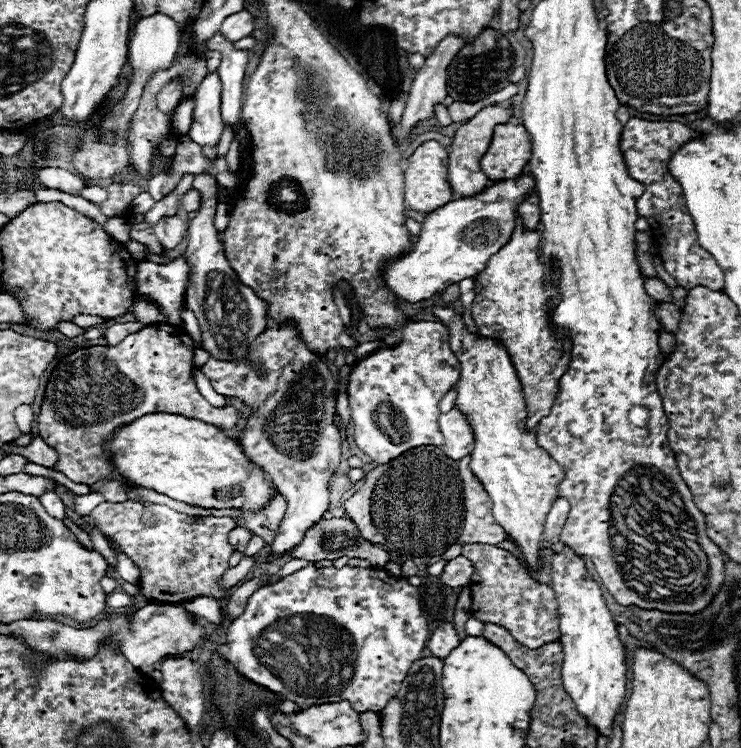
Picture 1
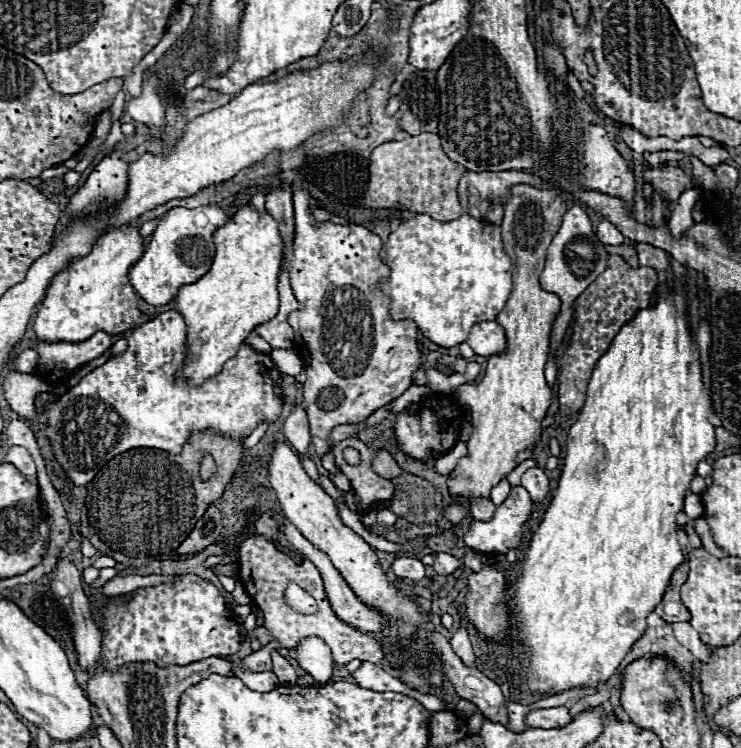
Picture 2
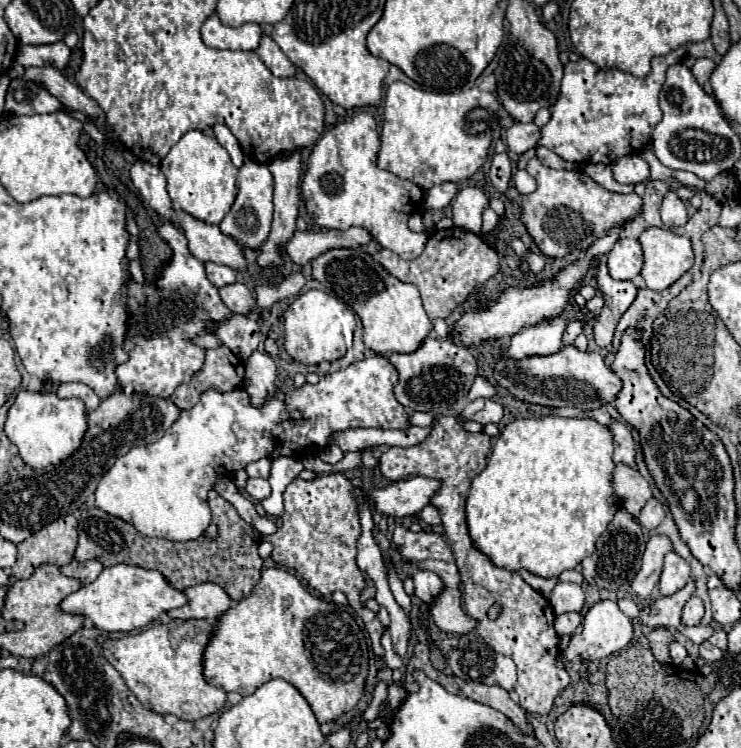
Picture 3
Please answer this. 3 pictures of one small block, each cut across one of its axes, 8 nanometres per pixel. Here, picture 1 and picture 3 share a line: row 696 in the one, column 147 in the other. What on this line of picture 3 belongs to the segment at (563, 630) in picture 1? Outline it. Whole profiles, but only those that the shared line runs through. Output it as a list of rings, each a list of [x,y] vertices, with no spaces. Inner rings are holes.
[[[116,564],[104,568],[92,584],[86,584],[80,590],[66,596],[60,604],[60,610],[68,614],[86,616],[94,622],[98,630],[104,632],[130,632],[140,626],[148,626],[164,610],[168,612],[184,604],[186,604],[186,596],[180,590],[174,590],[160,572],[144,570],[140,566]]]

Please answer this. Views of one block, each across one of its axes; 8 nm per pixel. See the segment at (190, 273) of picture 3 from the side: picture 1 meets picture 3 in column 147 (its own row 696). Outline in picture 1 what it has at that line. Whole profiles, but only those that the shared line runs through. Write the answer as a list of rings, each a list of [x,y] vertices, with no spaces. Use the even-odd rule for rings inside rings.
[[[306,566],[276,584],[260,588],[248,598],[244,612],[228,626],[226,644],[230,650],[226,652],[226,660],[254,684],[282,694],[282,698],[296,702],[300,708],[348,700],[358,712],[380,712],[398,694],[412,662],[422,658],[426,640],[428,622],[420,608],[420,594],[406,578],[390,576],[382,568]],[[268,628],[276,628],[278,642],[256,650],[256,640]]]

